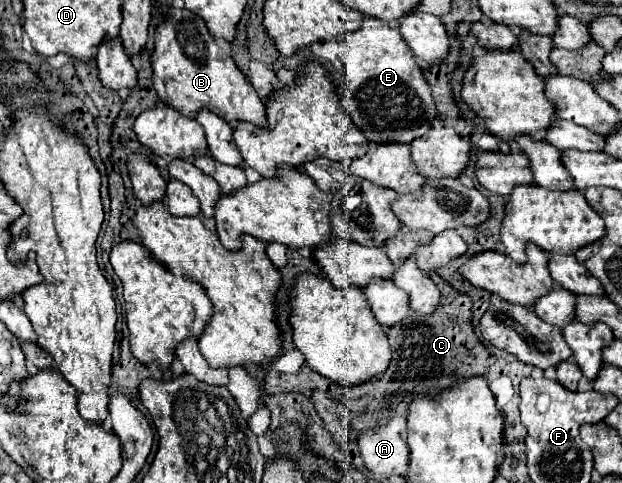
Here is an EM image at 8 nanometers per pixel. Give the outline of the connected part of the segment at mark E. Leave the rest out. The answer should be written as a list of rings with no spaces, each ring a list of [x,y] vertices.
[[[365,16],[359,30],[351,32],[343,44],[341,62],[345,66],[345,82],[341,84],[341,104],[353,124],[357,124],[367,140],[371,142],[411,142],[417,136],[425,136],[429,130],[429,120],[437,116],[435,102],[431,90],[421,74],[421,66],[417,64],[413,52],[401,38],[401,34],[389,26],[385,20],[377,20],[373,16]]]

